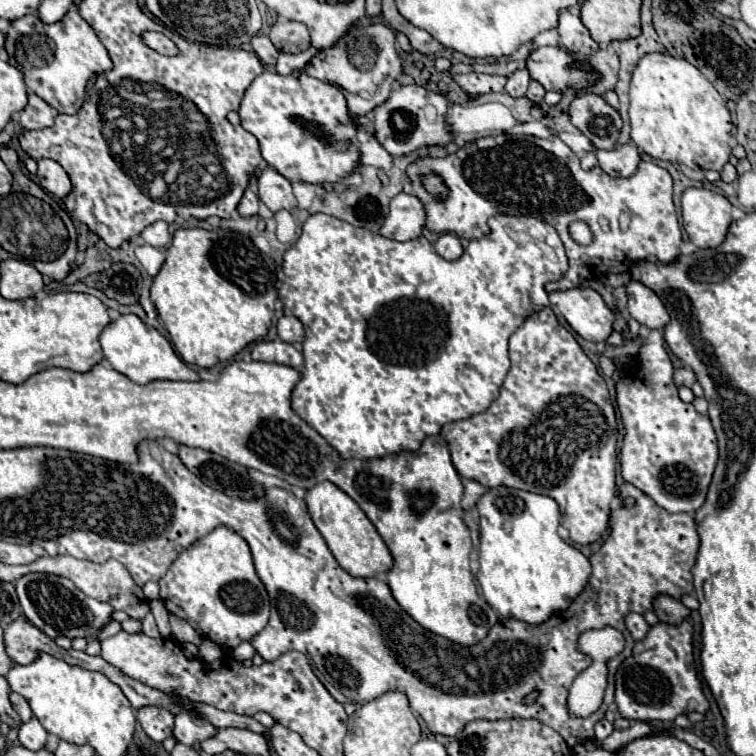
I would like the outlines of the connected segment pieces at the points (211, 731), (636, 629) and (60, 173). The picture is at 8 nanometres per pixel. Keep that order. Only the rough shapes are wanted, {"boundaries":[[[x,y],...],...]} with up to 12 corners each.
{"boundaries":[[[191,713],[175,717],[173,737],[185,745],[215,737],[209,721]],[[639,613],[625,617],[635,641],[643,641],[649,625]],[[53,159],[37,161],[37,183],[55,197],[71,191],[65,169]]]}

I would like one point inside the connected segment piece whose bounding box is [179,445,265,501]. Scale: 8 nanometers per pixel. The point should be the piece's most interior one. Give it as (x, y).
(233, 479)

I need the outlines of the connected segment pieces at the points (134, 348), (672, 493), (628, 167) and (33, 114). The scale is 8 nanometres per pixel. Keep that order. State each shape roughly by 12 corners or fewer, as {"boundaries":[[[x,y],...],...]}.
{"boundaries":[[[137,315],[101,333],[109,365],[135,383],[197,381]],[[663,335],[615,383],[619,465],[669,513],[695,513],[717,463]],[[633,143],[599,149],[597,161],[613,177],[635,173],[641,157]],[[29,91],[29,103],[19,113],[25,129],[53,125],[57,111]]]}

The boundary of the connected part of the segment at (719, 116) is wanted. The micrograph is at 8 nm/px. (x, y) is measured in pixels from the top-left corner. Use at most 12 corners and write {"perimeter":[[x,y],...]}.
{"perimeter":[[647,53],[631,139],[653,159],[721,171],[731,115],[687,59]]}

